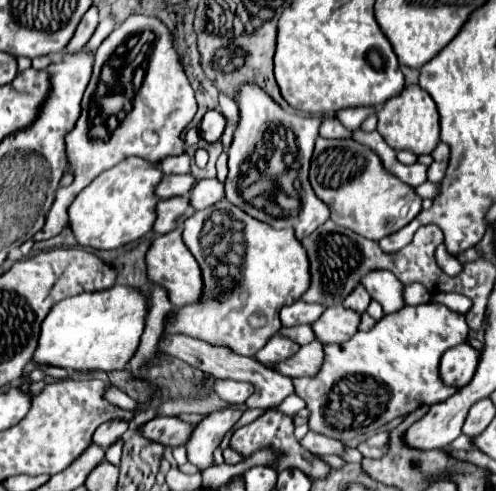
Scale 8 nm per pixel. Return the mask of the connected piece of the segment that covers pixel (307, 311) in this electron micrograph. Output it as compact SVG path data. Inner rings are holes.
M296 301L288 307L282 307L280 311L280 321L284 327L294 327L294 325L312 325L320 315L324 313L322 305L316 303L304 303Z

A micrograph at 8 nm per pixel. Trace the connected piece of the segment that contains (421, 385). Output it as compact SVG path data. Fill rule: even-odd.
M422 303L416 307L404 307L400 313L384 315L370 331L358 331L350 341L326 345L326 361L320 373L316 377L292 379L296 395L302 397L306 401L306 407L310 409L310 431L338 441L352 441L362 435L370 437L382 425L416 411L420 405L434 405L448 399L456 393L456 389L440 381L438 363L442 353L458 343L464 343L468 333L470 329L464 321L464 315L440 303ZM390 401L394 401L394 413L388 409Z

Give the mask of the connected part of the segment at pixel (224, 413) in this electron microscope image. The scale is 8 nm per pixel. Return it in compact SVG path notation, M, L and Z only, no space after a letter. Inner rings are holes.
M224 407L220 411L214 411L206 415L192 431L186 449L188 449L188 461L198 465L200 469L206 469L212 465L212 453L220 445L222 437L232 429L232 425L242 417L242 411Z

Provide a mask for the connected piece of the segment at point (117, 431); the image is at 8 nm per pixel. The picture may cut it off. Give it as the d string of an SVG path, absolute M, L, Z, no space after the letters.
M112 419L110 423L102 423L102 427L98 427L98 431L94 433L94 439L92 441L106 449L118 437L122 437L126 429L128 429L128 423L122 423L122 419Z

